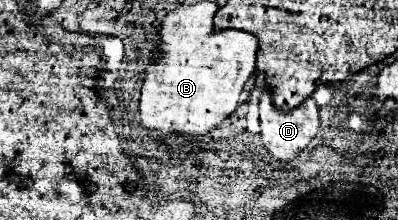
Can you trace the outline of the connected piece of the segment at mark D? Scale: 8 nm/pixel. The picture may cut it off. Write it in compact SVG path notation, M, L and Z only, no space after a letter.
M266 85L262 89L262 97L260 97L260 127L262 127L262 141L264 141L270 157L274 161L286 163L286 161L294 159L300 151L304 151L316 137L318 127L320 127L320 109L318 109L314 97L310 97L304 103L300 103L298 107L294 107L294 111L278 111L278 107L274 107L274 101L272 101L272 91Z

